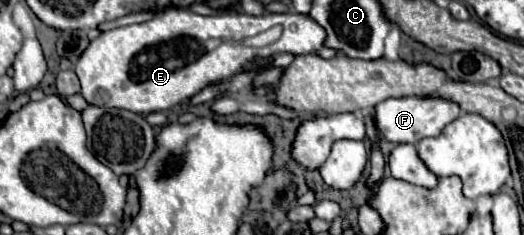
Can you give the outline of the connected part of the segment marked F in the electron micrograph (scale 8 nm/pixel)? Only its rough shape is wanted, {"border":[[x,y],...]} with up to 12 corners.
{"border":[[387,98],[373,108],[383,140],[439,136],[461,110],[443,98]]}

